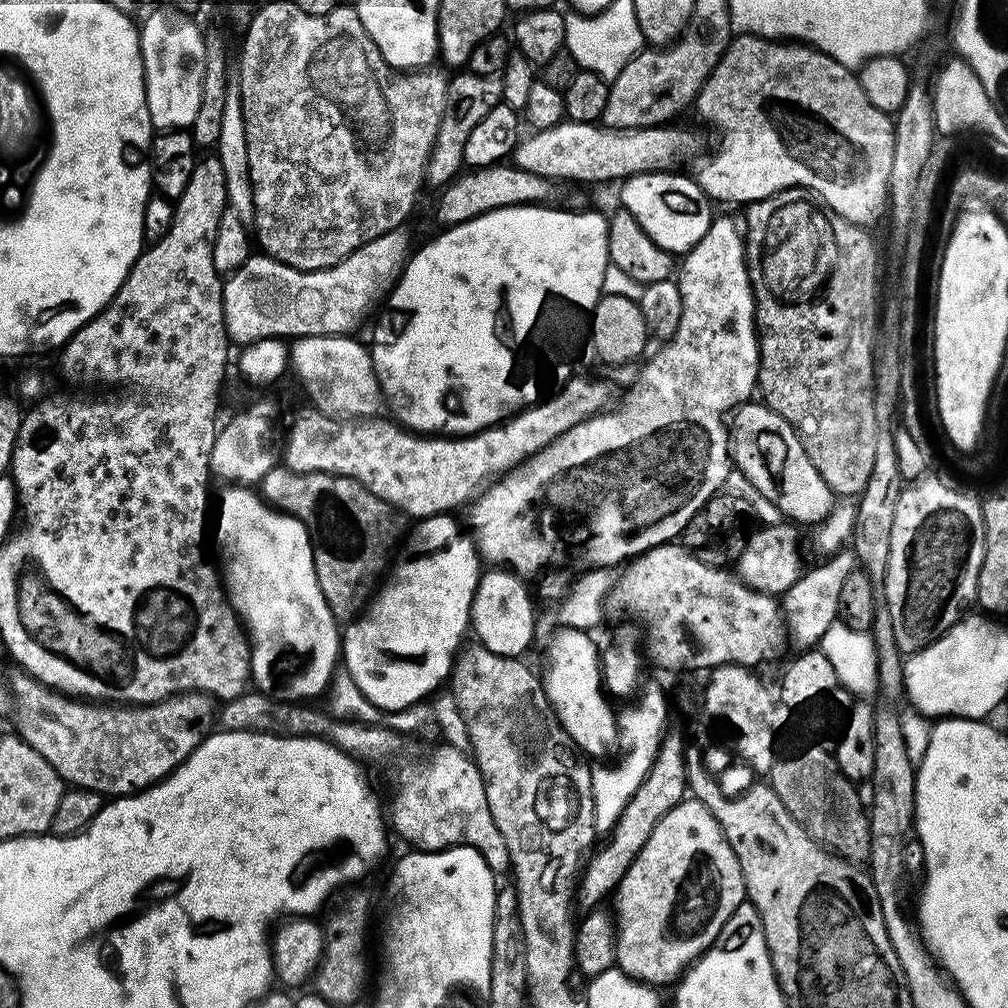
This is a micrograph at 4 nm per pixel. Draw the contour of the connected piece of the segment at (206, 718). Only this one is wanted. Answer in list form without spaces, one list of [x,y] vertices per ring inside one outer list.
[[[23,670],[13,674],[12,692],[16,695],[15,731],[20,739],[54,766],[65,785],[87,788],[89,792],[99,792],[104,798],[130,796],[171,776],[174,769],[210,735],[218,720],[217,701],[206,692],[182,692],[156,704],[109,706],[104,702],[85,702],[65,696]]]

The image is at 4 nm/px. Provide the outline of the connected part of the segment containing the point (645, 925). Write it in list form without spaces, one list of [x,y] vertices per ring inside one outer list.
[[[685,798],[679,804],[675,804],[666,815],[654,826],[654,830],[650,834],[650,838],[646,838],[646,846],[642,846],[642,850],[638,854],[638,858],[634,858],[634,862],[630,866],[630,870],[626,870],[626,874],[622,878],[622,882],[614,890],[616,896],[616,912],[614,911],[614,923],[616,926],[616,962],[615,967],[624,972],[628,976],[633,976],[635,980],[639,980],[641,984],[650,984],[653,986],[661,986],[660,984],[671,985],[673,982],[679,981],[680,977],[688,971],[690,965],[701,959],[707,948],[718,938],[718,934],[722,930],[722,926],[726,926],[726,922],[730,918],[730,914],[734,914],[734,910],[738,910],[738,906],[745,903],[746,893],[744,891],[744,879],[742,878],[742,866],[738,862],[738,858],[734,854],[734,850],[730,846],[730,842],[724,837],[724,831],[720,829],[719,822],[714,818],[714,814],[710,814],[710,810],[695,798]]]

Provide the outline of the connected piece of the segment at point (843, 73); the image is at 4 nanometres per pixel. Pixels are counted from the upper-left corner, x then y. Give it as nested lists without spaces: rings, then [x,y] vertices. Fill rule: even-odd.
[[[740,34],[733,39],[725,50],[723,58],[718,62],[718,66],[712,71],[712,77],[702,86],[702,90],[696,95],[694,108],[700,111],[702,119],[712,122],[713,126],[720,131],[720,145],[716,148],[716,153],[694,172],[694,179],[699,184],[700,189],[708,195],[709,200],[724,204],[741,204],[747,206],[754,200],[765,200],[782,190],[791,188],[809,188],[816,195],[823,198],[825,204],[829,204],[842,218],[846,218],[851,224],[867,226],[872,224],[880,215],[885,215],[886,205],[889,203],[888,183],[892,173],[892,157],[895,136],[895,123],[885,112],[874,107],[870,100],[866,98],[865,91],[862,90],[859,77],[847,66],[830,58],[825,52],[818,51],[803,42],[785,42],[783,40],[773,40],[767,36],[749,36]],[[840,135],[844,136],[845,156],[840,160]]]

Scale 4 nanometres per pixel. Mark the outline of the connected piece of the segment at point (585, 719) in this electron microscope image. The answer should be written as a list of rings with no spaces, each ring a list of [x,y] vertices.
[[[561,627],[558,632],[554,633],[552,636],[552,645],[548,648],[548,676],[546,675],[546,687],[548,689],[548,701],[552,703],[552,708],[556,712],[556,717],[562,721],[564,728],[568,731],[568,735],[572,737],[577,749],[581,753],[589,752],[590,755],[596,756],[595,758],[603,757],[605,754],[603,752],[608,752],[617,747],[618,744],[618,716],[617,713],[612,713],[612,708],[608,705],[609,697],[606,695],[606,687],[605,687],[605,677],[602,675],[602,652],[599,652],[596,649],[596,644],[591,640],[589,633],[582,629],[574,629]]]

